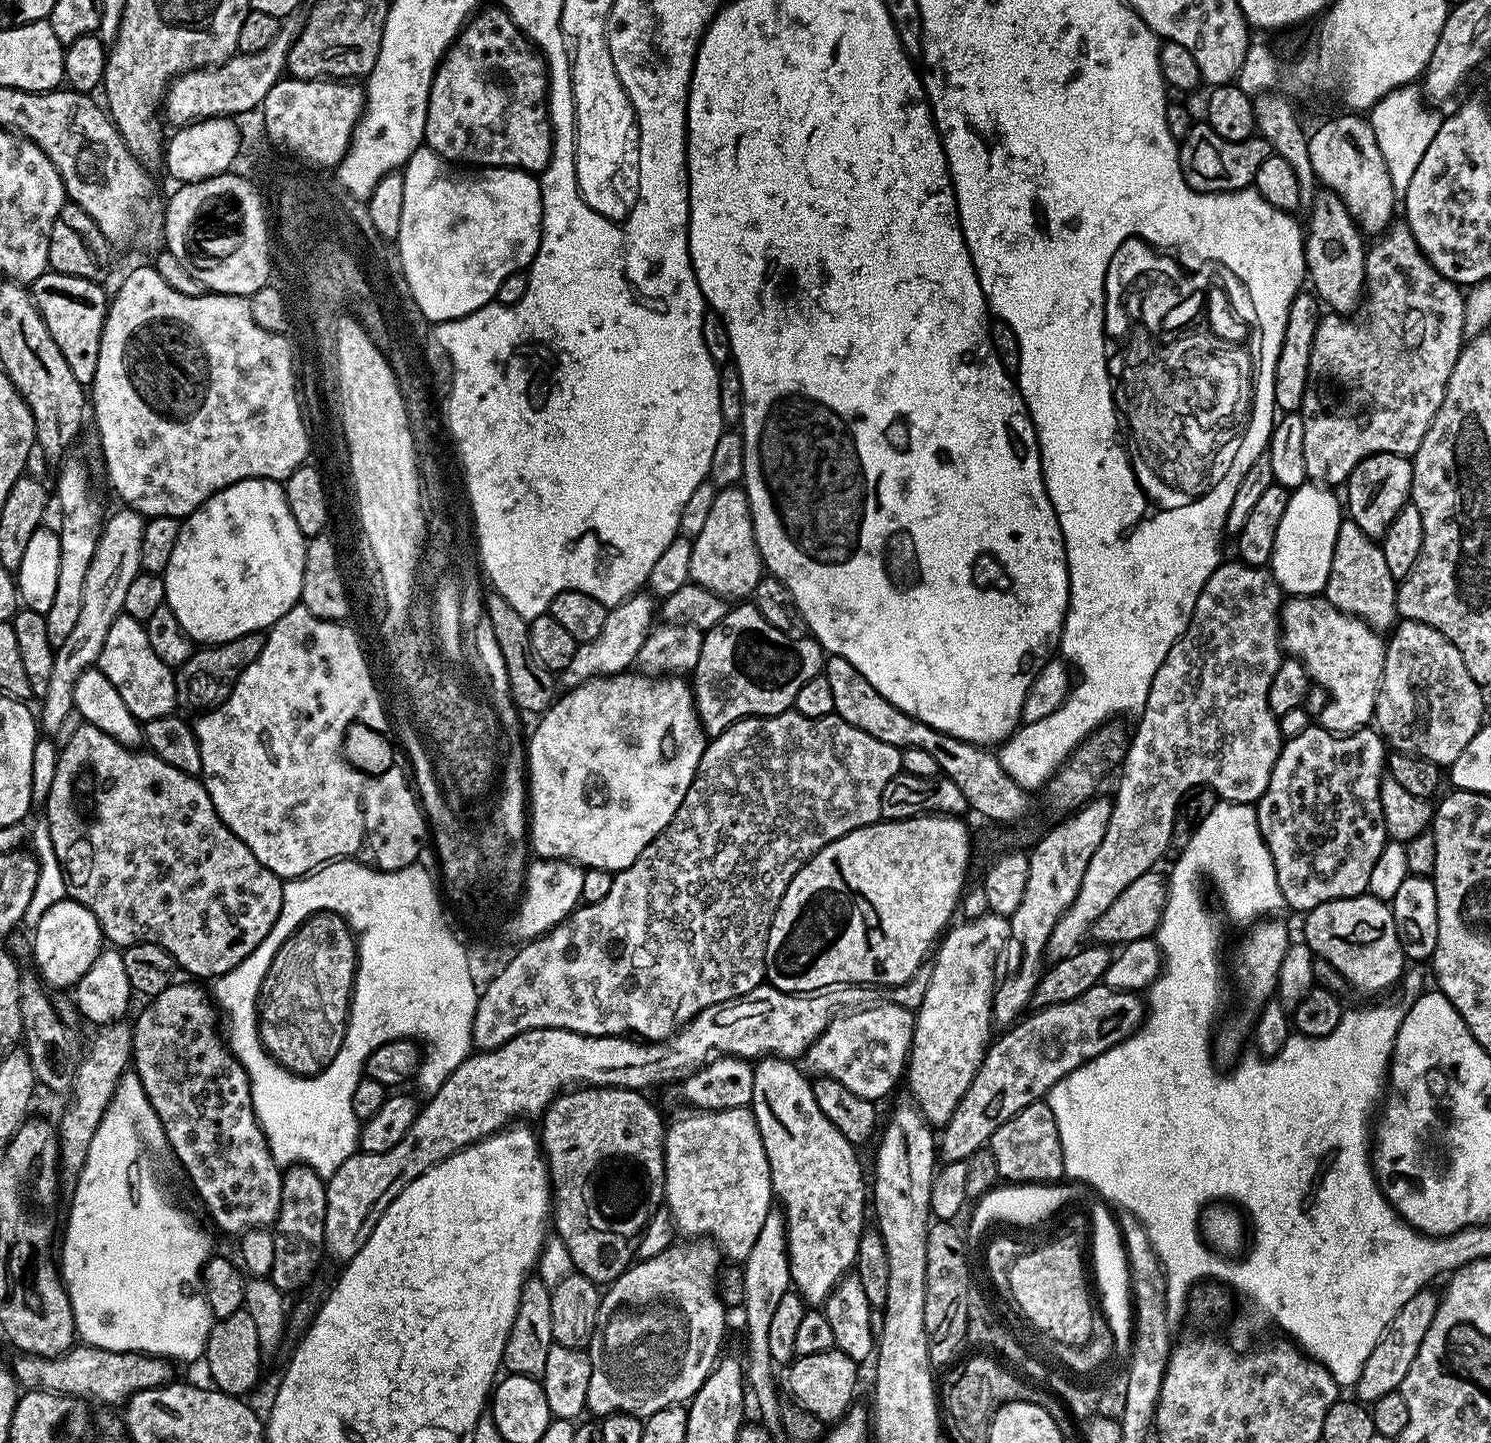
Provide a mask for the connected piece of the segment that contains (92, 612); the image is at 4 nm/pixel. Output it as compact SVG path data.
M120 506L116 513L109 515L104 522L104 529L100 531L98 546L94 550L94 558L90 558L90 570L86 570L86 586L82 586L82 611L78 614L78 622L74 626L74 631L62 642L62 646L55 649L54 671L50 674L50 686L46 694L39 701L40 712L38 708L38 724L45 733L56 734L52 732L65 731L64 721L66 714L73 709L74 686L78 678L87 668L93 667L99 661L102 654L102 646L106 646L106 634L110 634L110 626L121 616L126 602L126 593L130 587L130 582L142 571L140 559L142 558L142 530L146 523L145 517L139 512L127 506Z

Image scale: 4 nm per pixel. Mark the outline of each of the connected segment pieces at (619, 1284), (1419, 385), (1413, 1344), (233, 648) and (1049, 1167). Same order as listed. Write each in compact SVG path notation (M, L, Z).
M692 1242L689 1248L671 1246L656 1257L633 1263L631 1268L607 1285L600 1298L596 1329L586 1349L592 1363L587 1406L589 1413L593 1412L596 1418L617 1412L647 1418L672 1404L691 1401L702 1382L706 1382L718 1363L720 1344L725 1339L720 1333L720 1307L725 1304L723 1301L716 1304L717 1300L712 1300L717 1289L708 1292L708 1280L704 1280L704 1276L696 1276L696 1272L708 1272L708 1268L704 1268L700 1246Z
M1393 222L1384 229L1383 233L1375 237L1376 240L1371 241L1370 247L1365 251L1364 254L1364 282L1366 285L1366 299L1362 304L1362 311L1359 313L1360 320L1352 320L1356 318L1349 318L1344 314L1324 314L1320 317L1320 323L1316 325L1316 333L1314 334L1314 346L1310 350L1310 366L1308 367L1308 381L1306 382L1306 394L1302 398L1300 403L1300 417L1302 418L1302 451L1306 458L1306 474L1308 480L1313 484L1321 486L1337 486L1336 484L1343 485L1348 479L1348 475L1358 467L1365 458L1373 456L1379 452L1389 452L1390 454L1398 454L1399 456L1407 456L1409 458L1415 456L1418 446L1422 442L1422 438L1426 434L1426 430L1430 430L1430 422L1434 422L1434 418L1438 414L1438 410L1442 406L1444 401L1444 395L1446 394L1446 386L1450 382L1450 374L1454 370L1454 362L1458 362L1458 354L1461 348L1466 343L1466 337L1464 334L1464 297L1465 293L1456 285L1452 280L1448 280L1442 274L1438 274L1438 270L1429 262L1428 259L1422 254L1422 250L1418 246L1418 242L1414 242L1412 232L1409 230L1407 223L1404 222Z
M1425 1286L1419 1289L1414 1294L1414 1298L1410 1298L1410 1302L1406 1302L1406 1306L1402 1306L1402 1310L1398 1310L1398 1314L1394 1314L1388 1330L1382 1334L1382 1338L1378 1338L1374 1350L1370 1350L1370 1358L1366 1358L1366 1366L1362 1366L1362 1374L1358 1374L1358 1382L1354 1385L1354 1392L1356 1392L1354 1396L1357 1401L1371 1406L1376 1400L1383 1398L1385 1394L1399 1389L1400 1383L1404 1381L1411 1364L1414 1362L1414 1358L1418 1358L1418 1346L1422 1346L1422 1338L1426 1338L1426 1330L1430 1330L1430 1322L1434 1322L1438 1296L1437 1293L1432 1293L1430 1288Z
M251 632L250 634L242 634L242 638L234 638L225 644L213 644L193 651L192 656L187 662L181 668L175 669L174 672L176 677L177 705L181 709L192 707L200 708L196 710L208 710L217 704L223 704L224 699L228 697L232 685L244 673L246 666L250 666L250 662L254 662L258 658L258 654L262 654L262 646L264 645L265 639L264 632Z
M1037 1102L1018 1110L1014 1118L1002 1122L994 1130L990 1147L994 1162L998 1162L998 1174L1004 1182L1035 1184L1037 1182L1056 1182L1064 1176L1064 1155L1058 1134L1058 1122L1047 1102Z

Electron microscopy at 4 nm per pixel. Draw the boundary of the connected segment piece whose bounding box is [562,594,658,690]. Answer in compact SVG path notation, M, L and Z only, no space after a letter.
M637 594L629 596L616 607L609 608L606 626L602 626L598 638L590 638L590 642L577 644L574 659L562 674L563 687L569 690L593 680L596 676L615 676L618 672L629 671L635 665L638 650L642 650L642 642L646 642L654 624L652 615L655 612L657 615L658 608L657 605L655 608L652 602L654 600L651 595Z

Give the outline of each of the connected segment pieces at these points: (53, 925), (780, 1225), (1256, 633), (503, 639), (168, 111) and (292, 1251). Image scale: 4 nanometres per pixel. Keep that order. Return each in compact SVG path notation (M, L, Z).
M65 898L54 902L50 910L40 913L37 924L30 934L30 960L33 960L35 971L49 989L71 989L90 966L94 958L105 947L104 932L98 926L98 918L84 904Z
M773 1210L766 1214L766 1222L762 1222L762 1230L758 1233L758 1242L750 1249L748 1257L742 1261L745 1274L745 1302L742 1307L744 1320L748 1323L748 1360L746 1359L746 1384L750 1389L750 1396L756 1399L756 1404L764 1412L769 1412L772 1418L779 1417L781 1397L776 1397L776 1376L772 1373L774 1361L770 1354L770 1342L766 1342L766 1334L770 1334L770 1321L773 1318L774 1310L782 1294L790 1290L792 1275L790 1274L790 1262L788 1261L788 1231L784 1225L784 1213L780 1210Z
M1232 558L1232 561L1221 562L1220 565L1212 571L1210 578L1202 586L1198 594L1198 602L1194 606L1194 614L1186 626L1186 630L1170 646L1170 650L1164 659L1164 665L1154 674L1154 682L1150 686L1150 694L1146 698L1144 707L1139 713L1140 721L1136 724L1136 733L1131 733L1130 739L1126 744L1126 751L1122 757L1124 769L1120 772L1120 781L1116 784L1116 796L1111 797L1112 813L1110 814L1110 826L1106 830L1106 838L1094 850L1094 858L1090 858L1090 866L1086 866L1086 874L1082 874L1082 886L1078 886L1078 894L1074 898L1072 905L1064 911L1062 918L1054 926L1054 930L1048 939L1048 950L1046 953L1049 961L1061 960L1072 955L1077 948L1085 943L1086 937L1092 931L1092 924L1110 910L1110 902L1134 882L1134 878L1142 878L1142 874L1153 871L1157 867L1156 863L1160 860L1160 855L1168 852L1168 843L1172 837L1172 819L1176 813L1176 807L1180 805L1180 798L1188 791L1189 788L1197 786L1207 786L1216 791L1217 797L1221 801L1231 802L1234 804L1255 805L1260 795L1266 790L1270 782L1270 774L1274 770L1274 762L1278 762L1280 745L1282 737L1280 735L1280 721L1270 710L1268 695L1270 694L1270 682L1274 674L1278 674L1278 666L1282 659L1282 641L1280 639L1280 622L1279 615L1282 607L1282 593L1280 584L1272 577L1271 571L1267 567L1255 568L1249 564L1241 562L1239 559Z
M494 590L489 591L489 596L486 596L484 600L484 611L486 613L486 623L494 630L494 638L498 638L498 650L502 650L502 658L506 662L508 689L517 708L524 714L528 714L528 712L536 712L535 714L547 712L552 701L557 699L556 684L558 688L558 680L554 673L546 670L546 666L542 666L542 662L538 662L538 658L534 658L534 649L530 647L528 621L522 618L522 614L518 614L518 610L514 610L514 606L510 606L510 602L506 602L506 598L502 598Z
M299 15L283 17L278 34L266 50L258 54L239 53L210 68L196 68L176 77L162 97L162 116L172 126L193 124L195 120L209 120L212 116L239 117L239 112L252 112L261 107L273 86L285 75L290 46L298 38L304 25Z
M307 1164L289 1167L283 1173L280 1212L274 1225L274 1266L271 1282L285 1294L296 1292L316 1272L320 1256L325 1255L324 1231L326 1230L326 1184Z

